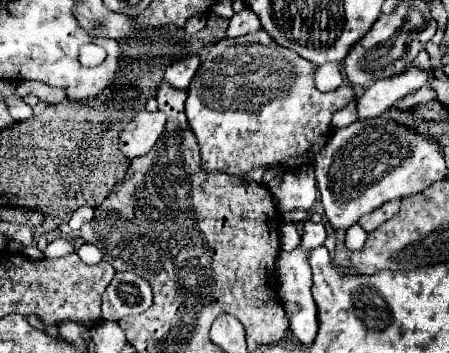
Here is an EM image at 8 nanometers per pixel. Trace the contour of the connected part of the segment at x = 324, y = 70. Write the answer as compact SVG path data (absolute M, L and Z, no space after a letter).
M331 62L331 64L317 66L315 84L317 84L317 88L319 88L321 92L333 92L333 90L337 90L337 88L343 84L339 64L337 64L337 62Z

